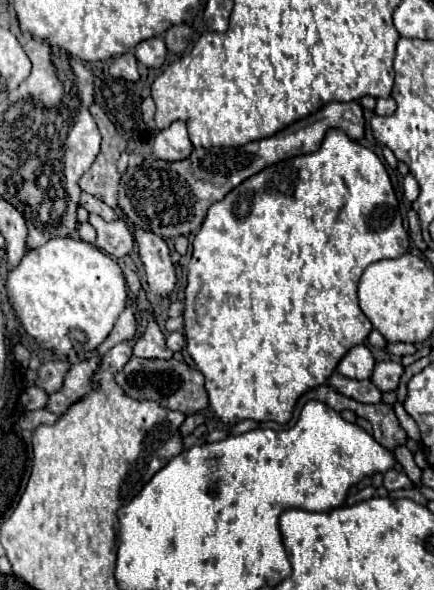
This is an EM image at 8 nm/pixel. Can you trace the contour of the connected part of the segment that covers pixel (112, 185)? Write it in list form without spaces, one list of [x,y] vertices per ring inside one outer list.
[[[97,104],[91,106],[91,114],[103,136],[101,152],[99,152],[97,160],[93,162],[93,166],[79,180],[79,186],[83,192],[93,194],[95,198],[101,198],[111,208],[119,210],[117,194],[119,194],[121,174],[117,170],[117,160],[119,160],[119,154],[125,150],[127,142],[117,134],[115,126],[111,124],[107,114]]]

